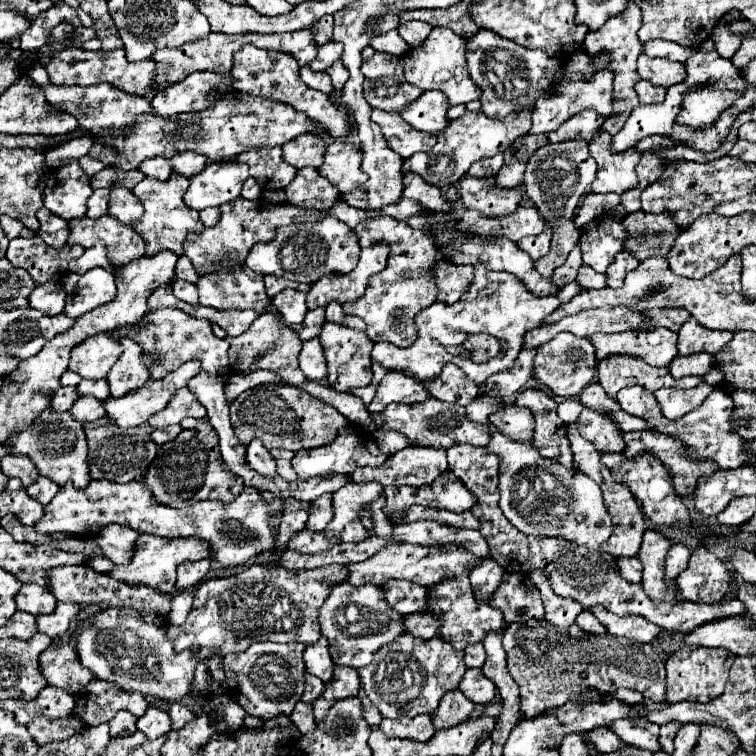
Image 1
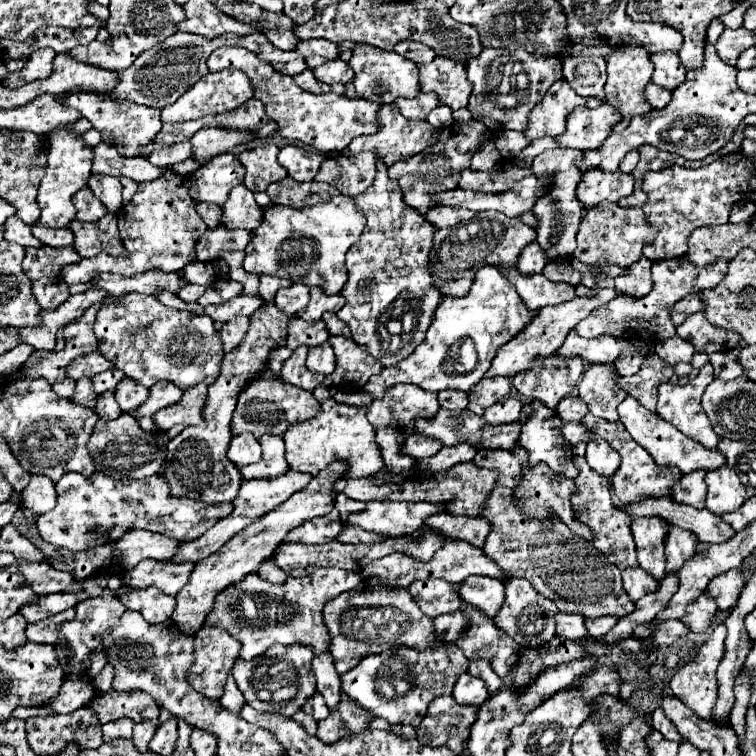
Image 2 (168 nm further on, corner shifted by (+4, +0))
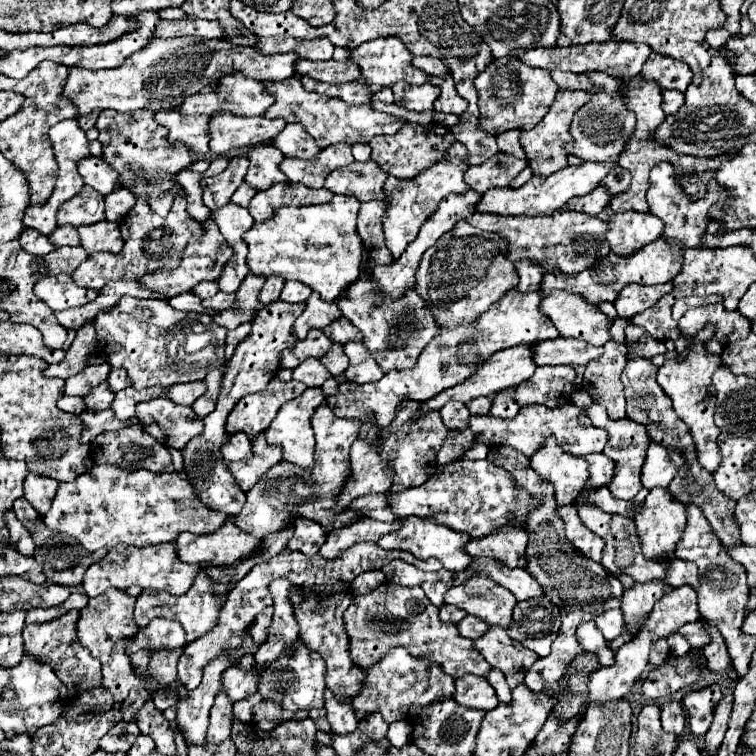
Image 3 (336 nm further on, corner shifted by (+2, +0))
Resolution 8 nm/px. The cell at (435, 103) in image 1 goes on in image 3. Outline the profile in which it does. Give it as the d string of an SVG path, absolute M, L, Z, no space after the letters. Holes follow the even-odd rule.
M396 83L392 91L394 91L394 103L412 111L430 111L440 95L440 89L432 83L424 83L424 85Z

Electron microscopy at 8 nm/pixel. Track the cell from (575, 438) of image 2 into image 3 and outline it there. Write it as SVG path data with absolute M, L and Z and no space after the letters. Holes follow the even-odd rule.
M530 405L520 407L518 415L514 419L498 419L492 415L484 417L470 417L470 429L476 433L476 439L486 445L510 445L516 451L522 451L526 457L532 457L548 437L556 437L556 443L574 457L586 457L590 453L600 453L608 441L608 433L604 429L598 429L590 423L586 411L578 409L576 405L562 405L562 407L542 407L542 405Z

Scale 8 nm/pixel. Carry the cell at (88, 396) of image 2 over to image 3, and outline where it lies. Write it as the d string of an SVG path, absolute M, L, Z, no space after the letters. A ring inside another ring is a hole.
M106 381L94 391L90 391L90 395L84 397L84 403L88 409L108 409L112 401L114 401L114 393L108 389Z

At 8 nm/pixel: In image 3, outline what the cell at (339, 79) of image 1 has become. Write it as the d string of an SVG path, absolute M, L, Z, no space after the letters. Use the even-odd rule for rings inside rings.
M298 57L296 65L294 65L294 71L300 77L308 75L312 79L318 79L318 81L324 81L324 83L330 83L330 85L348 83L348 81L358 81L360 79L358 65L352 59L348 59L344 63L338 63L334 59L330 59L326 63L314 63L314 61Z

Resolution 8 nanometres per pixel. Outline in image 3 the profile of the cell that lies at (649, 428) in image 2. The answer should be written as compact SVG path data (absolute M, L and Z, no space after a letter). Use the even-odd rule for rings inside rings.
M650 443L646 463L642 467L642 485L646 489L668 487L682 463L684 457L676 451L666 451L666 447L658 447L658 443Z

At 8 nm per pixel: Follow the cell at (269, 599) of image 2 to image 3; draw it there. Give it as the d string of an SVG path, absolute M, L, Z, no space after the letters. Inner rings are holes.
M338 583L332 589L330 597L318 599L318 597L306 597L300 607L296 607L296 619L300 625L300 635L302 641L306 643L306 647L310 651L316 651L322 655L322 659L326 661L326 685L330 687L330 691L334 691L334 697L338 701L346 701L346 699L354 699L366 681L366 669L354 665L354 661L350 659L350 641L348 635L344 631L344 611L348 609L352 601L352 595L348 591L346 585Z

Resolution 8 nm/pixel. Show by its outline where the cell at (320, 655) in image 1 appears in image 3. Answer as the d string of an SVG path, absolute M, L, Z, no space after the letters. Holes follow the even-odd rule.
M326 691L326 713L334 735L348 735L358 727L352 703L338 703L332 691Z

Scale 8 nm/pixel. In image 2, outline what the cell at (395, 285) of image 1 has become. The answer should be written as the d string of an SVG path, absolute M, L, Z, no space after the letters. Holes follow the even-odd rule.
M376 155L376 179L372 183L372 187L368 187L368 191L364 191L364 195L354 197L354 203L362 209L364 217L366 217L366 227L360 235L360 241L348 251L346 255L346 265L348 265L348 283L344 285L344 297L346 297L346 305L336 313L344 323L348 323L350 331L352 331L352 339L356 343L362 343L368 347L368 351L384 365L396 365L398 361L406 359L414 347L424 339L424 333L428 329L428 323L432 319L432 311L436 309L438 301L440 301L440 291L438 287L432 283L432 275L428 271L430 267L430 251L432 251L432 235L434 235L434 227L428 223L421 214L410 208L404 199L402 199L402 191L396 183L396 179L388 177L388 165L382 161L382 157ZM402 293L410 293L416 301L420 301L420 307L414 307L412 313L412 327L404 333L396 333L390 335L384 325L378 321L378 317L392 305L394 299L398 299L398 295Z

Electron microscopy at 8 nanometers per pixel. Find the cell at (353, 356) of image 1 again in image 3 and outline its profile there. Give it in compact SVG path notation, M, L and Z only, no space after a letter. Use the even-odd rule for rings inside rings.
M346 343L344 351L350 359L350 365L344 377L352 383L374 383L382 379L382 369L374 361L372 353L362 343Z

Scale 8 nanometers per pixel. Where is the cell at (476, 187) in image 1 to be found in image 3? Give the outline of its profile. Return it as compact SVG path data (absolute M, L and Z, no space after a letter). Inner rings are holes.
M496 153L482 165L470 165L466 171L466 183L478 193L486 193L492 187L508 187L510 181L528 165L526 159L518 159L506 153Z

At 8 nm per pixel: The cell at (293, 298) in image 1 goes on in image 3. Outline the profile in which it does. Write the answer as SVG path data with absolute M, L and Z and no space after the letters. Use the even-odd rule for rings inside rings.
M286 281L280 299L282 299L282 301L288 301L288 303L300 303L300 301L306 301L306 299L310 297L310 293L312 293L310 287L306 287L304 283Z

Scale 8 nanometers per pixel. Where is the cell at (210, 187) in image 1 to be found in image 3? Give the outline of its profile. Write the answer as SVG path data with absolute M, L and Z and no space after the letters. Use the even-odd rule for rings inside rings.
M234 157L224 173L210 177L210 179L204 179L202 181L204 205L210 211L216 211L216 209L228 205L234 191L244 183L246 171L248 171L248 159L246 157Z

